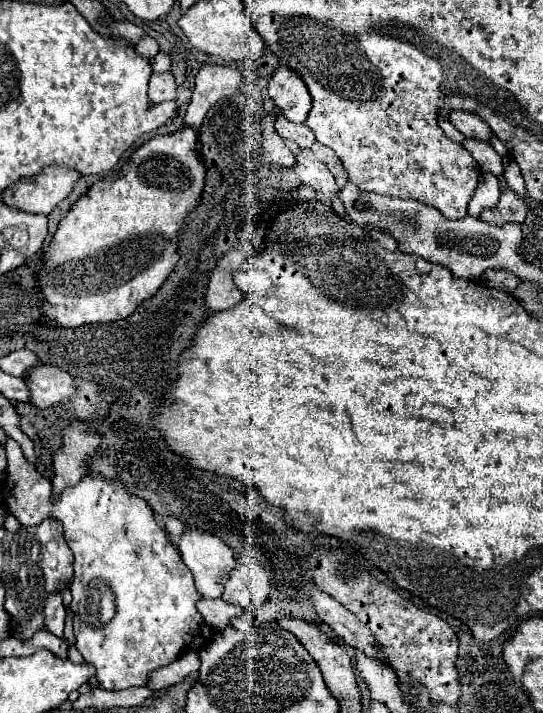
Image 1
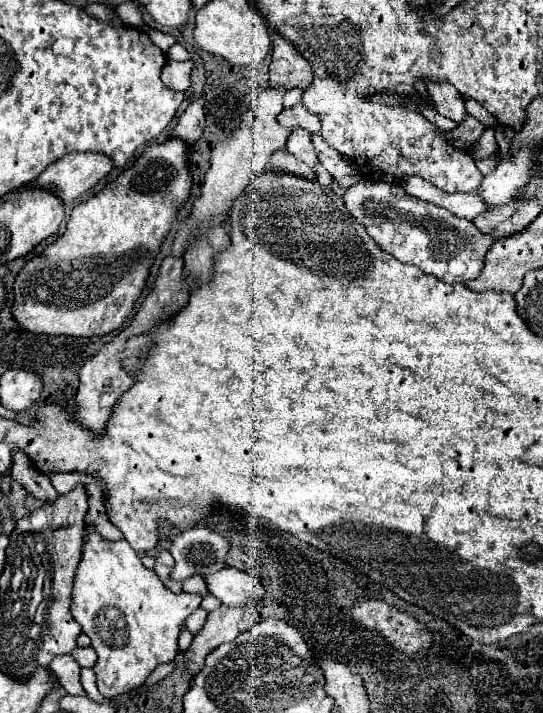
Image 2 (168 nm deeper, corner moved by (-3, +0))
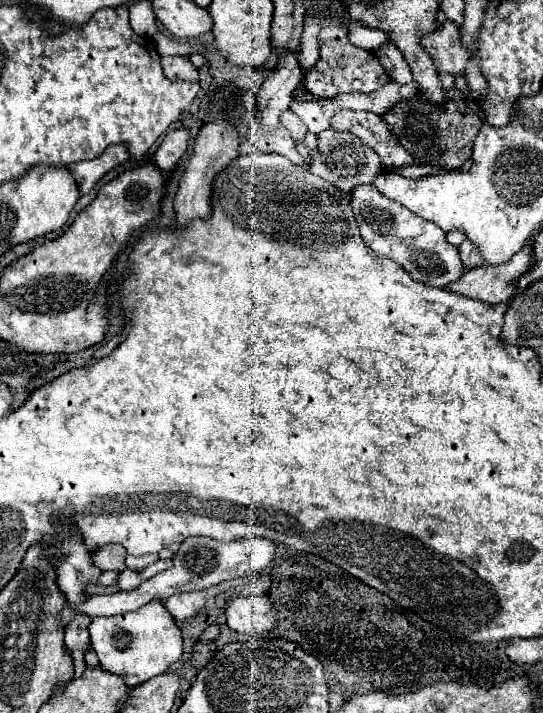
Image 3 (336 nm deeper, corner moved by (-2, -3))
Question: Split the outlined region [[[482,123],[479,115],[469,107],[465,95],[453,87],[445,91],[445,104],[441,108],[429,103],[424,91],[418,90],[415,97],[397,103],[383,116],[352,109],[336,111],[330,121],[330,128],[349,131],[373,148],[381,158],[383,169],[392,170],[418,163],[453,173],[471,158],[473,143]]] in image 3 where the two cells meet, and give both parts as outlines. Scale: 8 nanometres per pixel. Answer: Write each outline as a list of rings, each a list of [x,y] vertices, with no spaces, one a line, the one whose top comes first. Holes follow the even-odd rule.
[[[457,87],[445,91],[445,104],[441,108],[429,103],[424,91],[418,90],[415,97],[397,103],[382,119],[398,143],[413,156],[415,163],[450,173],[456,172],[471,158],[473,143],[483,123]]]
[[[341,109],[330,121],[330,128],[349,131],[381,158],[382,168],[392,170],[415,163],[413,156],[398,143],[381,115],[367,111]]]

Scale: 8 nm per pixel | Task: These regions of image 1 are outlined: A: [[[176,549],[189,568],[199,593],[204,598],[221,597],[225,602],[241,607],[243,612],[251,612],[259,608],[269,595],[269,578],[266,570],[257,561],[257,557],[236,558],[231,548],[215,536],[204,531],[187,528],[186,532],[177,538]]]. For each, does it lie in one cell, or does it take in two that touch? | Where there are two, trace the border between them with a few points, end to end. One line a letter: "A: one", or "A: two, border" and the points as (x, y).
A: two, border (237, 558), (234, 568), (227, 576), (226, 582), (223, 585), (221, 596)

